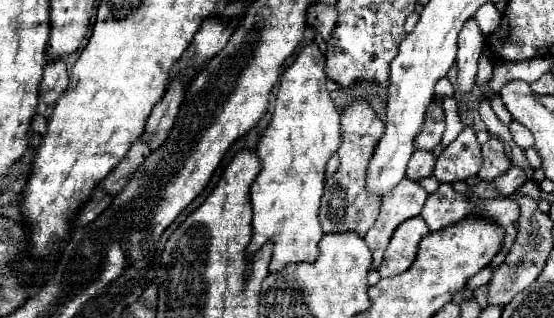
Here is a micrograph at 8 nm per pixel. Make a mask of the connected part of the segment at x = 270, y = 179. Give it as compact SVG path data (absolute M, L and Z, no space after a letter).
M306 45L294 63L282 73L276 93L272 121L266 127L258 155L262 169L258 183L252 183L252 209L254 209L254 235L248 253L258 251L268 239L274 239L274 255L270 271L278 271L288 263L308 261L318 257L318 241L324 235L318 223L318 207L324 191L324 171L328 159L342 143L340 111L326 89L324 55L318 45Z

